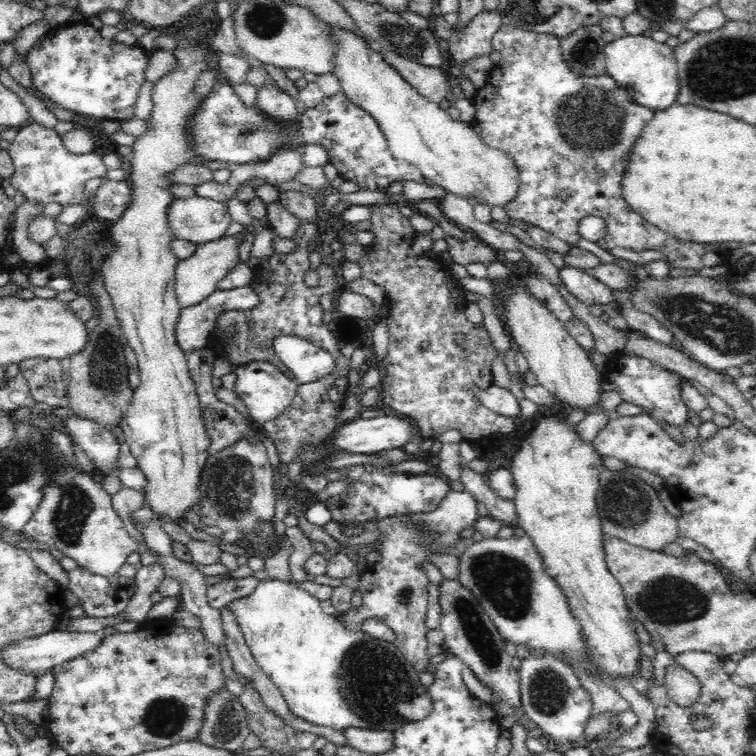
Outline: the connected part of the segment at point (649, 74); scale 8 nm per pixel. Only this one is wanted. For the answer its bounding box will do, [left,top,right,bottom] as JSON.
[605,35,679,111]

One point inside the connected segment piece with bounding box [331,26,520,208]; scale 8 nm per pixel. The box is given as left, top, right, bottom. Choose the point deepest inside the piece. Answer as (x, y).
(450, 153)

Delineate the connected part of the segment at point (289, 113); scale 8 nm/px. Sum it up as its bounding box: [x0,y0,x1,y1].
[256,81,298,119]

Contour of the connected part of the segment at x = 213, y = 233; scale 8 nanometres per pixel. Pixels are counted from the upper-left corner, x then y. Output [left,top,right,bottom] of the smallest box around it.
[165,196,232,245]

